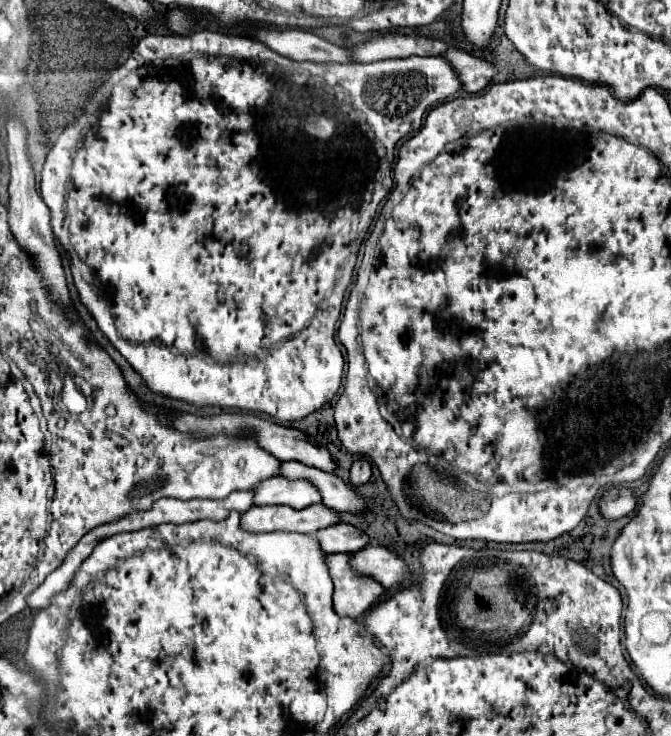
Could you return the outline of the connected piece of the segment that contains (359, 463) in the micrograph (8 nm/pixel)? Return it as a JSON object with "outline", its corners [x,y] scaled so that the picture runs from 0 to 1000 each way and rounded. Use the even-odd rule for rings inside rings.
{"outline":[[[531,625],[522,636],[522,658],[531,663],[531,660],[539,660],[551,652],[554,647],[554,636],[551,636],[551,628],[548,625]]]}

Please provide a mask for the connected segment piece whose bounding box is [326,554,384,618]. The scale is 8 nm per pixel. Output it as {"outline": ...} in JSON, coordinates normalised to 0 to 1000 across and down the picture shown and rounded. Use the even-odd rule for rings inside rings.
{"outline":[[[486,753],[486,769],[498,791],[498,832],[504,837],[539,840],[572,807],[563,791],[525,777],[516,753]]]}

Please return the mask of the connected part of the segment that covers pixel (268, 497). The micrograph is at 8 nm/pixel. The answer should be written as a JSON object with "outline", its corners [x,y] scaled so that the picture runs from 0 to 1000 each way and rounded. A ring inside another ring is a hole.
{"outline":[[[405,647],[379,660],[379,685],[426,685],[435,690],[456,690],[474,685],[477,674],[465,658],[453,652],[426,652],[420,647]]]}

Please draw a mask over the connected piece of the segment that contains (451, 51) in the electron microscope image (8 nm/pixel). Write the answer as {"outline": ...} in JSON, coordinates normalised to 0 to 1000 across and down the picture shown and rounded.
{"outline":[[[668,65],[665,71],[659,71],[659,79],[665,79],[680,95],[694,125],[715,125],[742,98],[730,84],[706,79],[683,65]]]}

